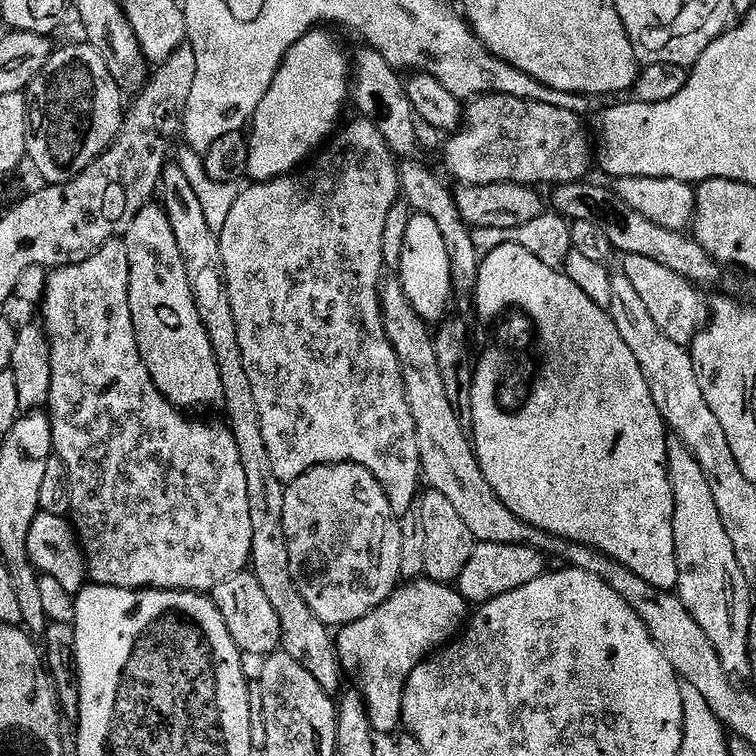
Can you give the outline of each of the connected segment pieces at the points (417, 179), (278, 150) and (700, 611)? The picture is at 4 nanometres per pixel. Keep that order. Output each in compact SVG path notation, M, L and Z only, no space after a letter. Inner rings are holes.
M406 160L399 165L400 190L413 213L431 218L442 233L442 242L446 242L446 254L450 254L450 274L457 289L475 289L476 279L480 273L482 253L474 246L472 228L462 218L456 206L454 192L451 192L430 169L420 160Z
M320 30L309 31L286 53L266 98L252 115L252 136L250 132L247 137L249 181L278 180L295 173L341 123L340 111L350 100L350 64L330 37L316 31Z
M669 447L668 477L674 494L674 546L678 558L675 591L698 626L702 626L706 638L710 638L724 669L737 677L748 676L752 672L748 657L748 635L752 632L750 582L742 574L738 558L734 558L734 546L722 527L722 518L718 518L708 479L687 448Z

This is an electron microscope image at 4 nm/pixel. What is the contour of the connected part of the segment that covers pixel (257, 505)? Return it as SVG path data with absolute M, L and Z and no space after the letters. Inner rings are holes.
M172 162L165 163L164 171L160 175L158 200L164 213L168 215L170 230L174 230L174 242L178 242L178 254L182 254L182 262L186 266L186 278L194 294L198 318L202 318L202 326L208 331L210 346L218 362L218 374L222 378L222 408L228 411L227 423L234 434L234 442L238 442L242 470L246 470L246 495L250 497L252 531L250 570L258 578L266 598L270 598L270 606L274 606L278 614L283 647L291 652L298 662L311 665L312 656L316 660L327 658L328 648L330 652L329 629L316 619L290 574L290 550L284 529L286 484L278 478L278 474L274 474L274 465L270 463L270 453L262 438L262 422L258 418L254 390L250 390L250 378L246 375L246 366L242 362L238 330L228 301L228 283L224 280L220 237L217 229L212 228L210 222L206 222L202 202L198 202L198 194L194 194L189 173L184 173Z

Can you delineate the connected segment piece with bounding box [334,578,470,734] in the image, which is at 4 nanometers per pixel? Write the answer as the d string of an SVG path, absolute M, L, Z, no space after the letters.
M427 578L409 579L401 583L396 591L390 594L386 602L363 616L358 622L343 625L339 629L340 637L335 637L334 648L340 651L340 664L348 672L356 675L358 691L364 698L368 711L368 721L373 733L392 732L401 727L402 698L406 690L406 682L410 674L423 660L428 659L433 652L445 647L465 627L470 616L470 605L464 595L452 584L440 584L437 580Z

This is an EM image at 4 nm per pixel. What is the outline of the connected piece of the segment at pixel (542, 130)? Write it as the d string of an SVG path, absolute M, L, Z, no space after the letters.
M494 94L475 97L466 107L460 128L443 141L444 164L454 179L467 187L494 184L527 184L529 186L555 186L583 181L594 158L592 140L584 130L585 121L568 110L529 99Z

